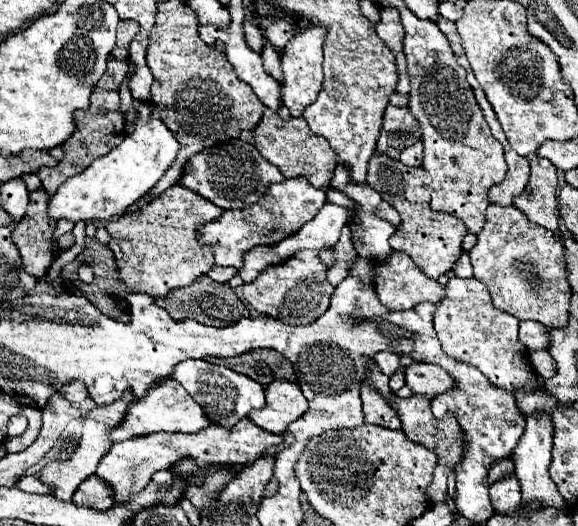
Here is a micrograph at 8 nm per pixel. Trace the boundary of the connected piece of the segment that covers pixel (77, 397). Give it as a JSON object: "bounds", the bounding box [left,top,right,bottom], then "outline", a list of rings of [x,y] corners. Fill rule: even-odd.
{"bounds":[61,383,89,403],"outline":[[[67,383],[63,389],[61,389],[63,397],[69,401],[69,403],[83,403],[89,395],[85,395],[85,385],[83,383]]]}

